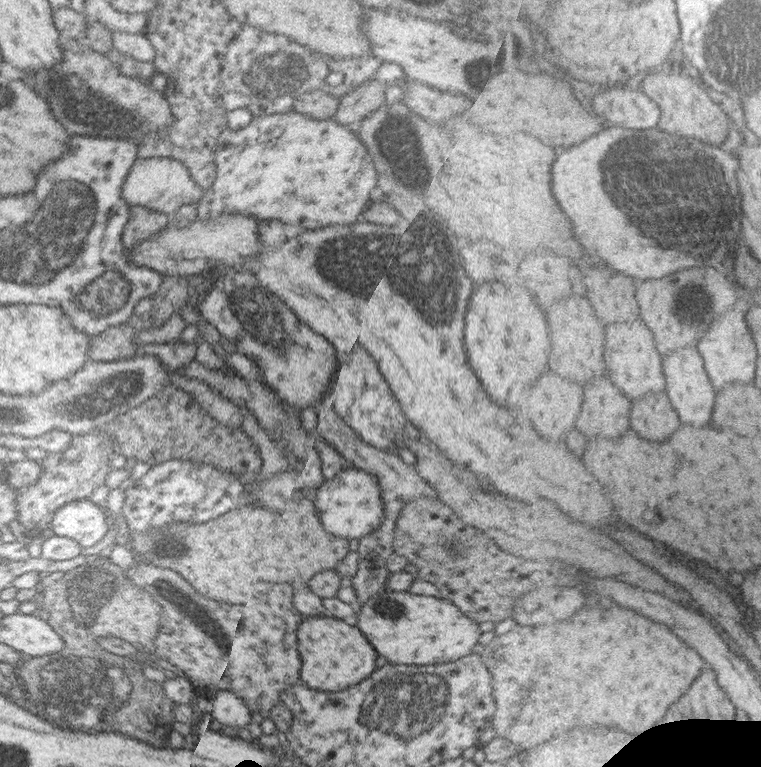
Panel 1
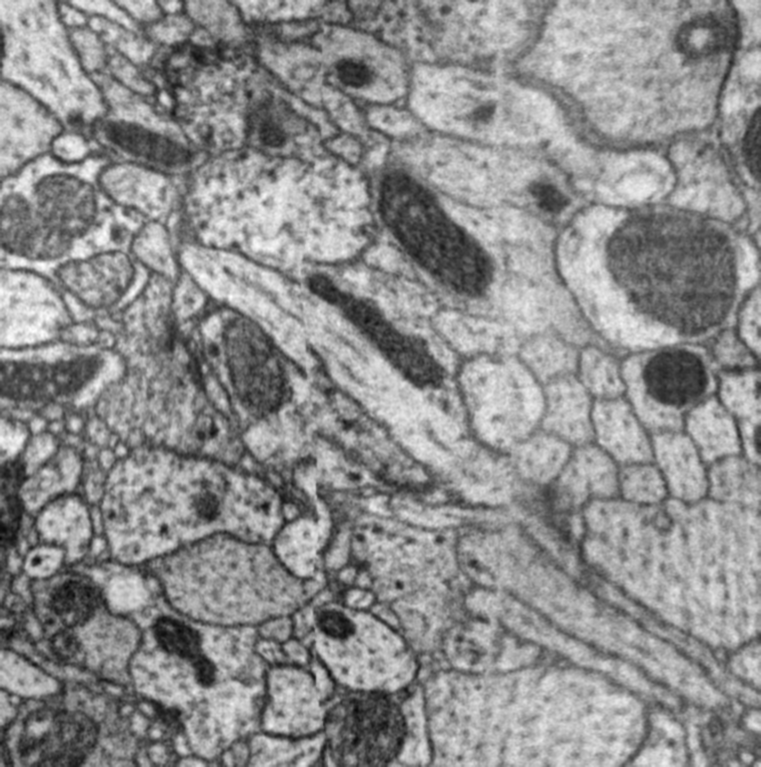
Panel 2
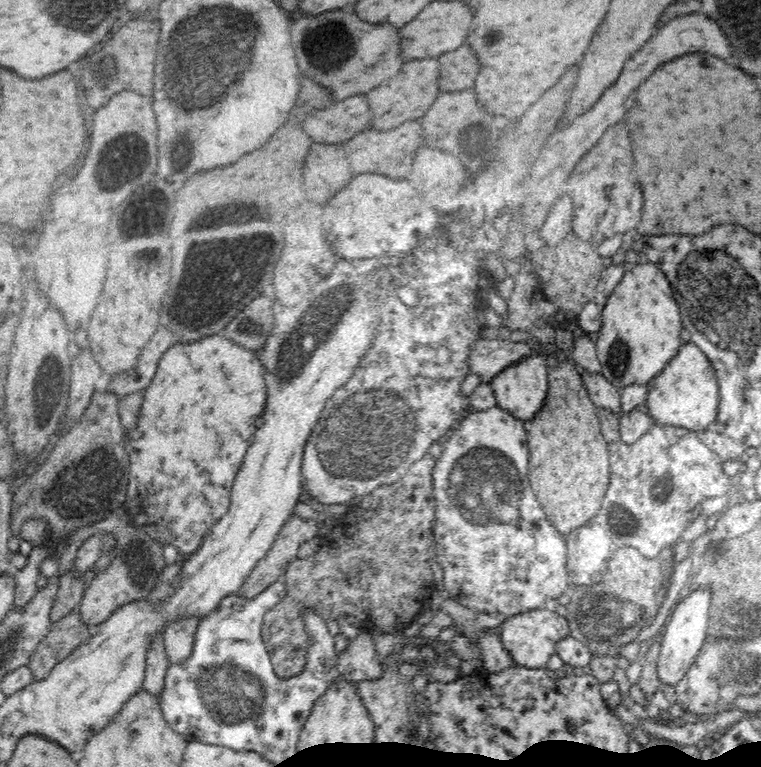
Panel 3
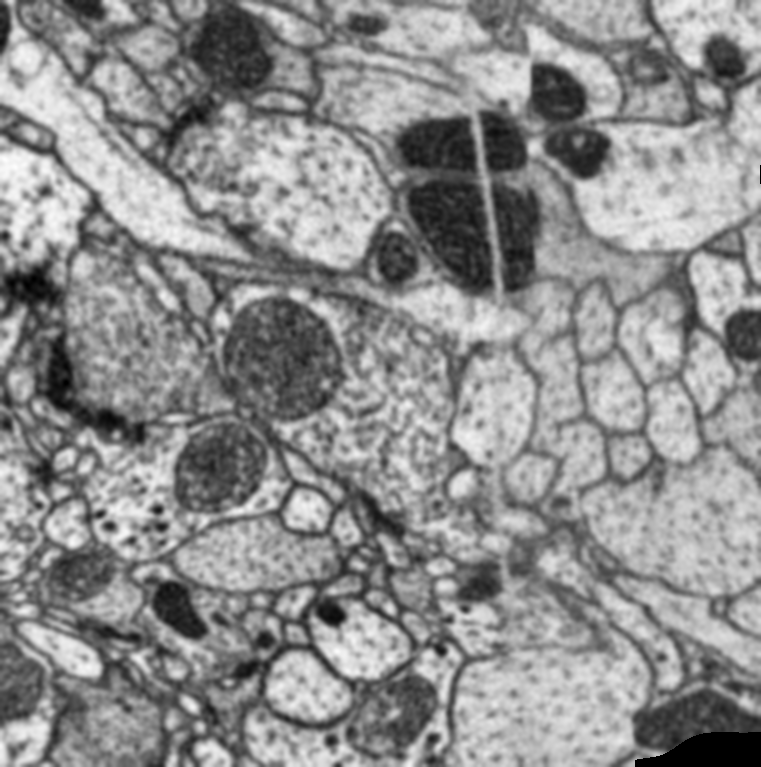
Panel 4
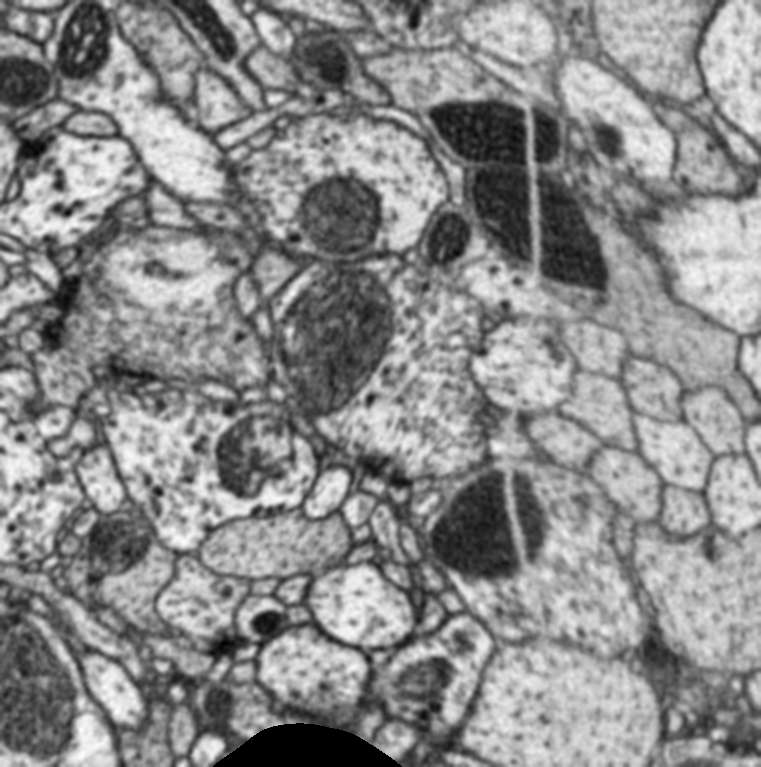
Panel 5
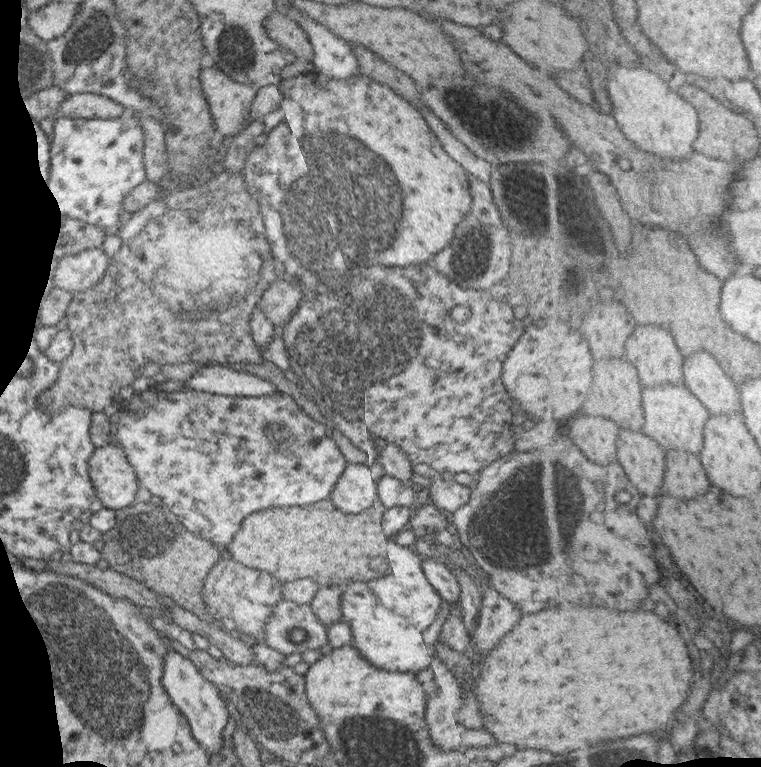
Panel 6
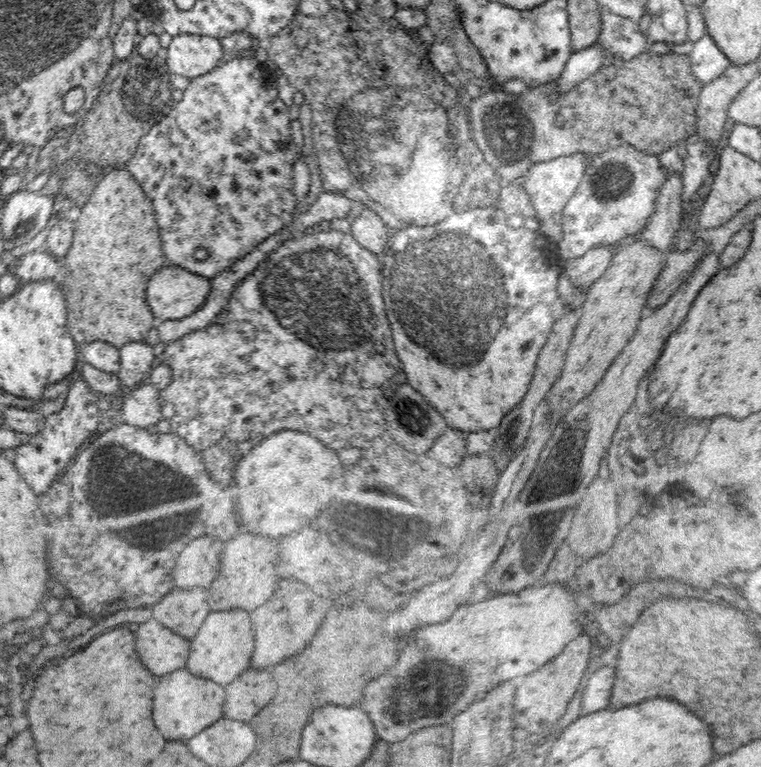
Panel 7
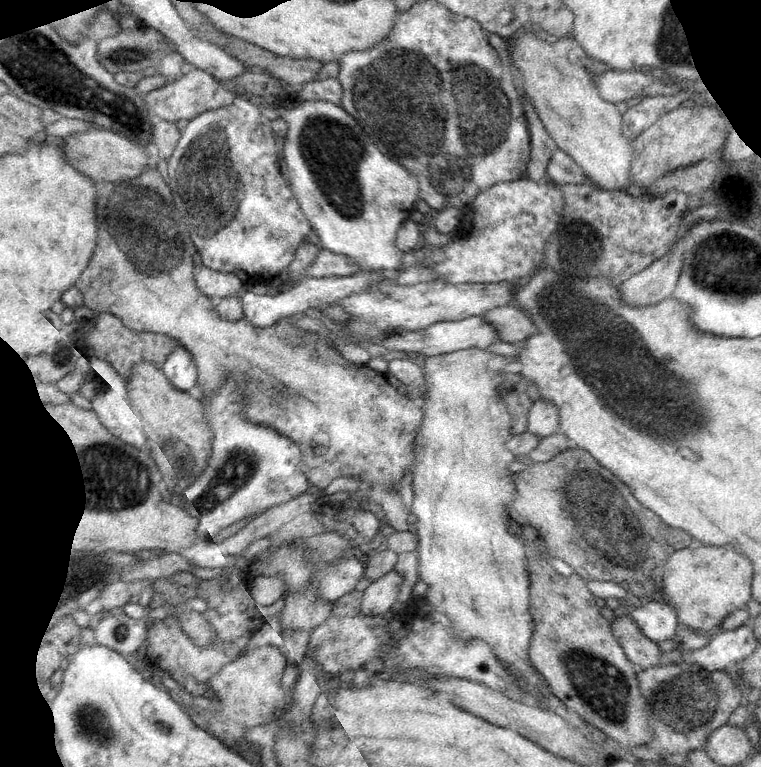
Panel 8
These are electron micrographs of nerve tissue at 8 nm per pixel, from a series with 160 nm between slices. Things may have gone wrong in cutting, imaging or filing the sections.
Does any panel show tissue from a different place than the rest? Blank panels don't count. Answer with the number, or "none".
8

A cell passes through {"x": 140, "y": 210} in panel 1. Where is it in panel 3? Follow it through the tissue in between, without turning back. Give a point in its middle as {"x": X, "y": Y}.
{"x": 270, "y": 571}

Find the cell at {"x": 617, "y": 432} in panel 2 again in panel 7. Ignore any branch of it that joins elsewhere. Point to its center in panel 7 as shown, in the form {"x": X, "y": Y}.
{"x": 224, "y": 647}

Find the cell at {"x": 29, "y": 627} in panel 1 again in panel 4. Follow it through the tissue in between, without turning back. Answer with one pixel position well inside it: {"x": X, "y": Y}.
{"x": 76, "y": 658}

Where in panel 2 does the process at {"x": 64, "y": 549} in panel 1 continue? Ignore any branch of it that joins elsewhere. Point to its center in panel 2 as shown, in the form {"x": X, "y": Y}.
{"x": 42, "y": 562}

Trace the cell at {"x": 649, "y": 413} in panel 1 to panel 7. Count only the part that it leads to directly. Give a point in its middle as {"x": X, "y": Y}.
{"x": 162, "y": 653}

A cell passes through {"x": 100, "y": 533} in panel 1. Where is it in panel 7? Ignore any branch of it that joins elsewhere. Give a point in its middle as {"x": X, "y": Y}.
{"x": 186, "y": 55}

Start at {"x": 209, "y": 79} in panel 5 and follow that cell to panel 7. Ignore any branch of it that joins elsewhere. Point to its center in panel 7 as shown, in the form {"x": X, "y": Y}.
{"x": 551, "y": 183}

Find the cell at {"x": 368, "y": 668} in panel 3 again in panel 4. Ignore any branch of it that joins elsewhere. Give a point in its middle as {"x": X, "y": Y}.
{"x": 20, "y": 382}

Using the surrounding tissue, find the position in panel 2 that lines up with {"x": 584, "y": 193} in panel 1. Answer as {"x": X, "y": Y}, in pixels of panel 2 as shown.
{"x": 576, "y": 271}

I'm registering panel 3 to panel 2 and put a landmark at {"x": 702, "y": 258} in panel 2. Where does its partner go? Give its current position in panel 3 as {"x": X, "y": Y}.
{"x": 195, "y": 40}

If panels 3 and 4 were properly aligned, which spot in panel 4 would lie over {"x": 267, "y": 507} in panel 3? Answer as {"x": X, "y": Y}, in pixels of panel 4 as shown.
{"x": 196, "y": 242}

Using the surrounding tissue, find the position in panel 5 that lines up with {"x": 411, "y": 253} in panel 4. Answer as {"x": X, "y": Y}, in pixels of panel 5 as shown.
{"x": 457, "y": 225}

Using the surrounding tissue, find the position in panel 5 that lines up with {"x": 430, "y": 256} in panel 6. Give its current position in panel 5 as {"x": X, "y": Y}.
{"x": 411, "y": 251}

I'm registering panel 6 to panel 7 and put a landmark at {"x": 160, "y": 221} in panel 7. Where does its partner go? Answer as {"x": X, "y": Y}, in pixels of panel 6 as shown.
{"x": 283, "y": 506}

